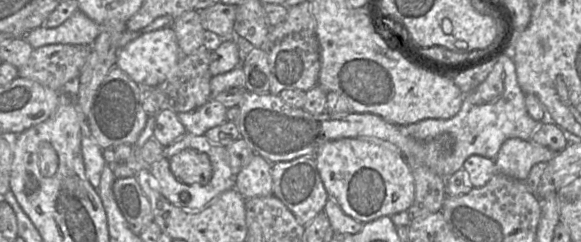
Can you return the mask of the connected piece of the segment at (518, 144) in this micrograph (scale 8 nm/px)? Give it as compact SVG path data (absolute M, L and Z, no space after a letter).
M510 138L504 141L494 162L498 173L525 181L535 164L549 162L555 155L551 149L531 140Z

